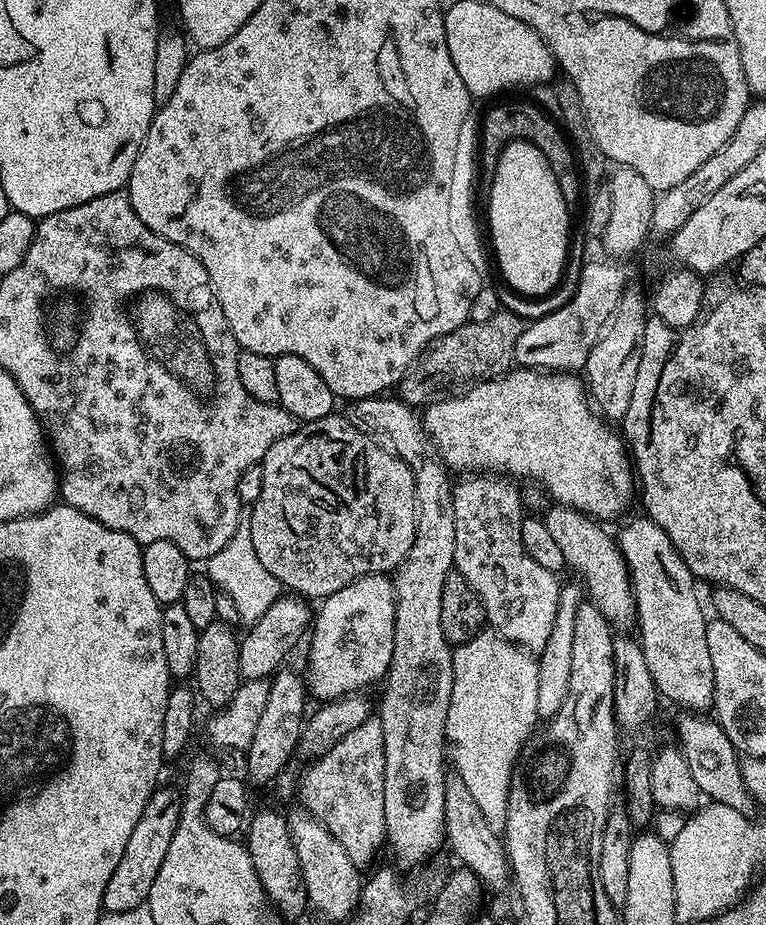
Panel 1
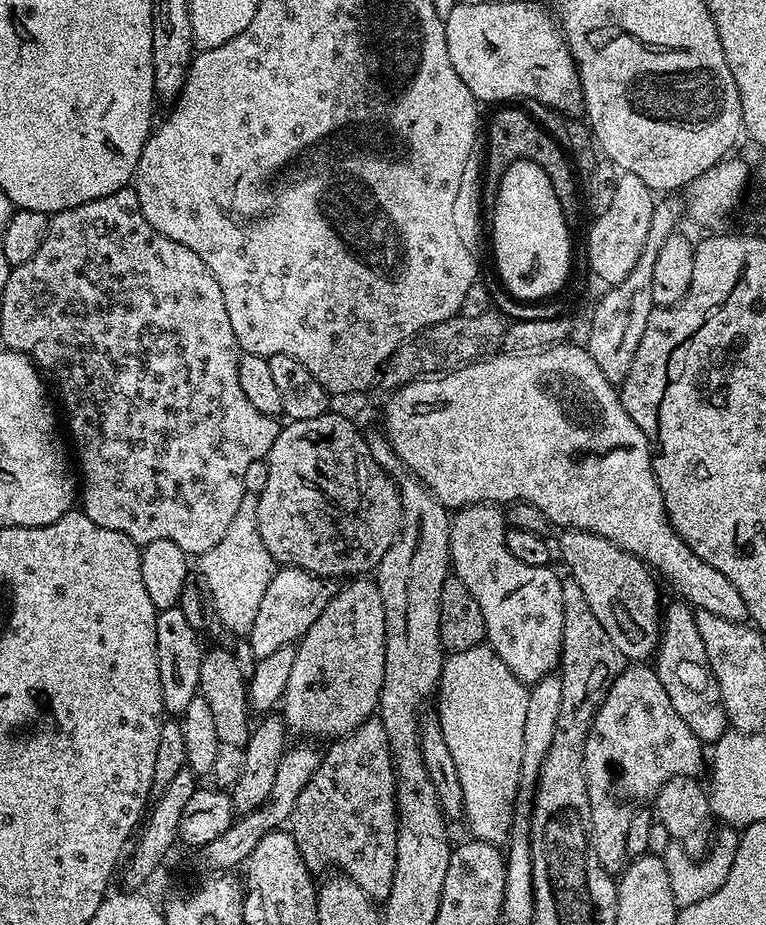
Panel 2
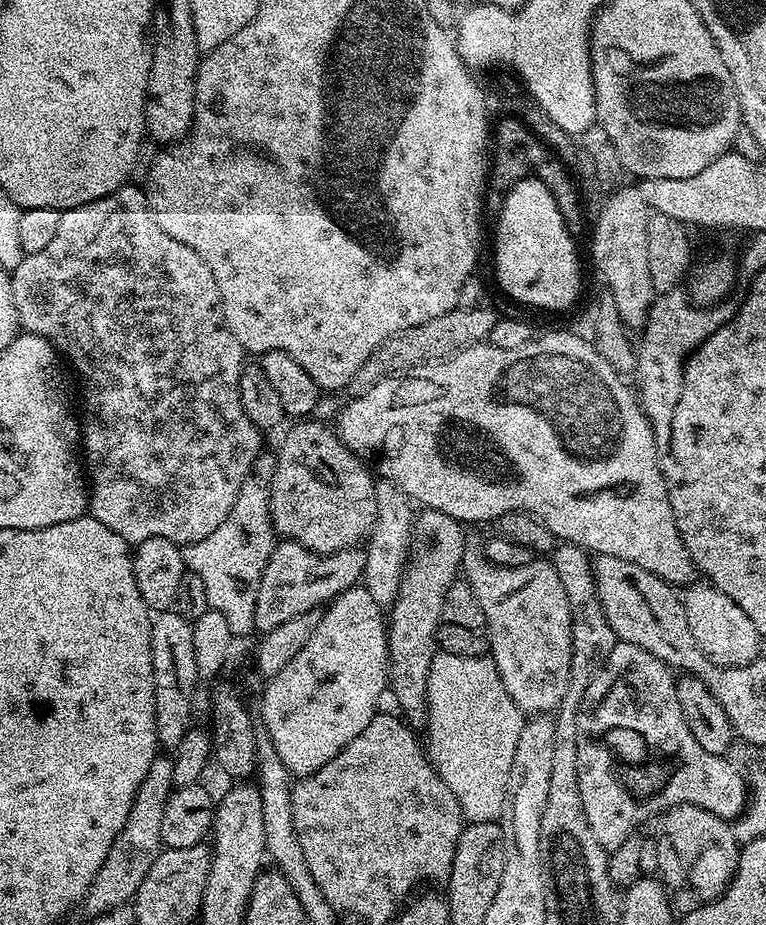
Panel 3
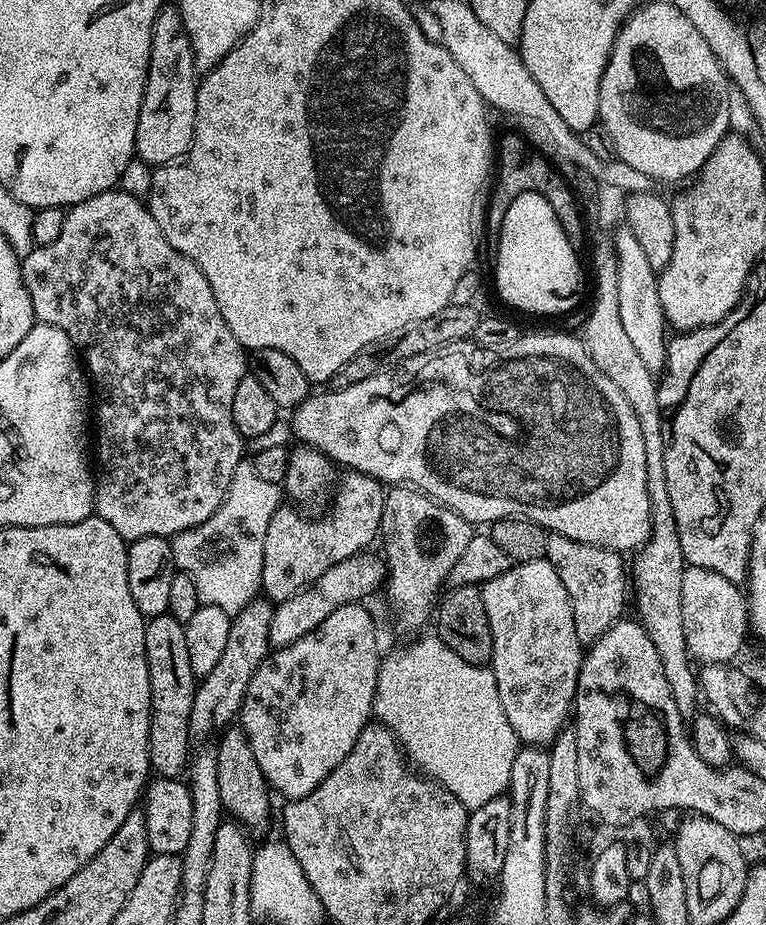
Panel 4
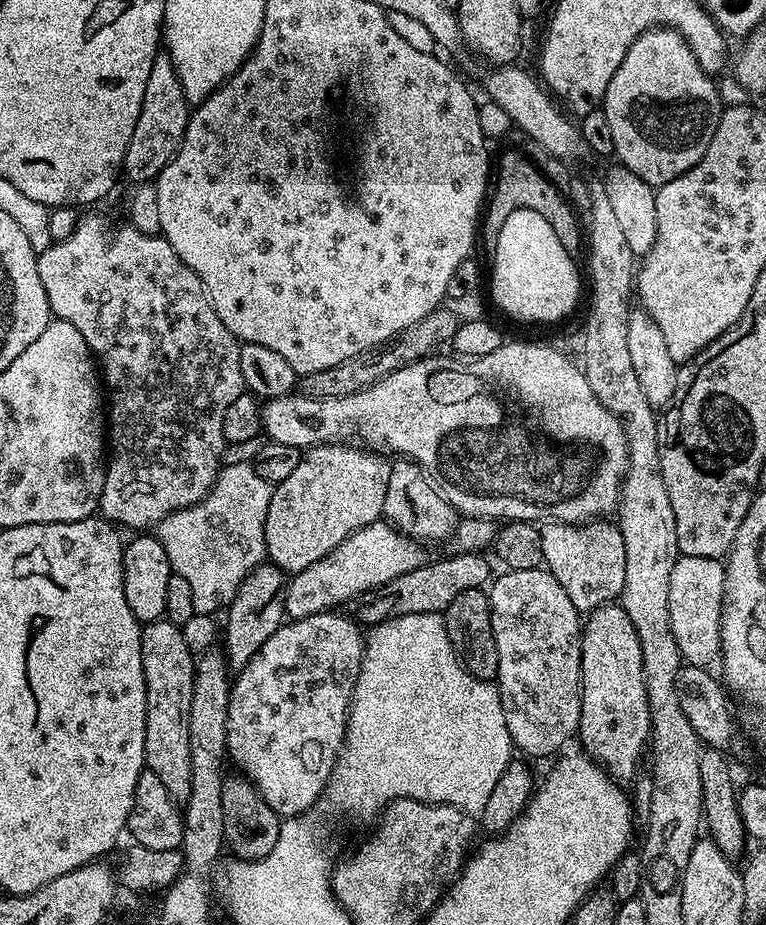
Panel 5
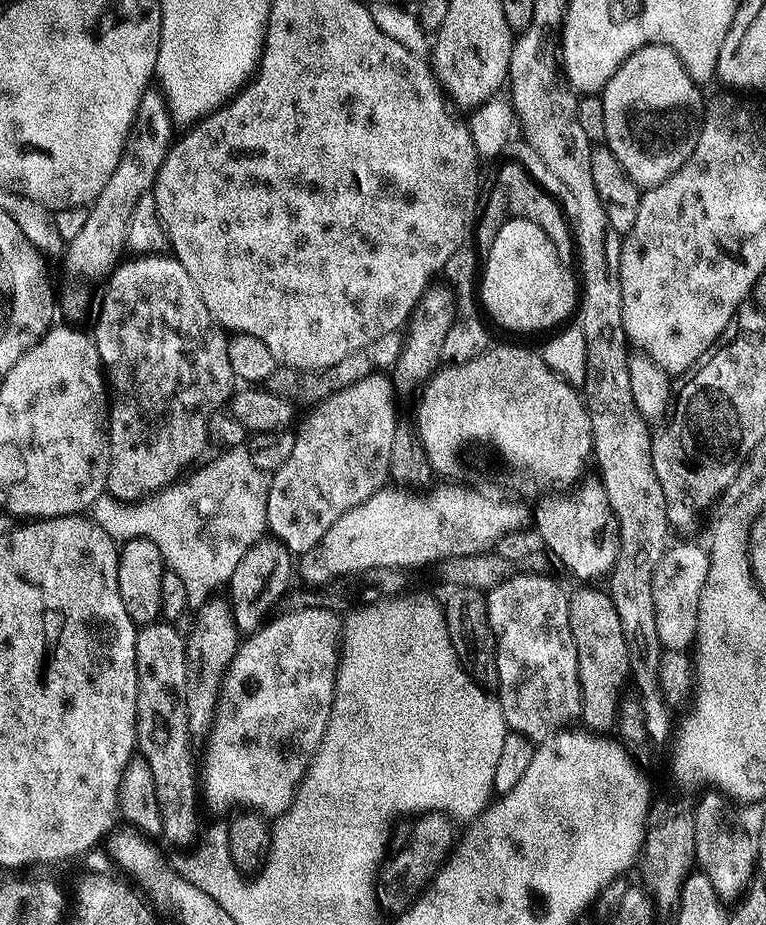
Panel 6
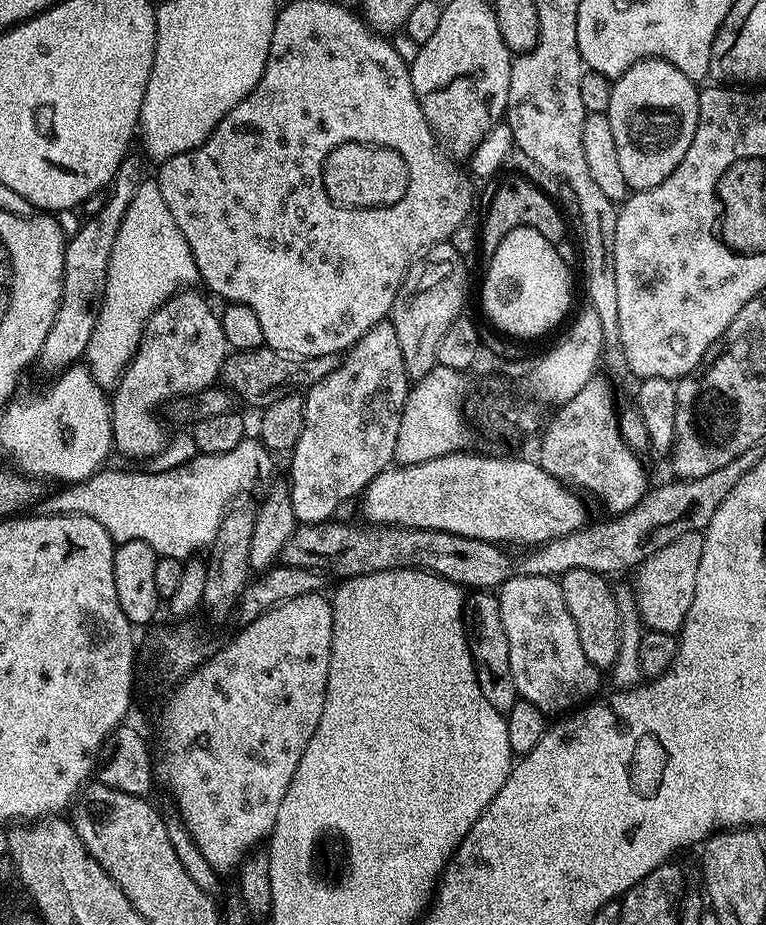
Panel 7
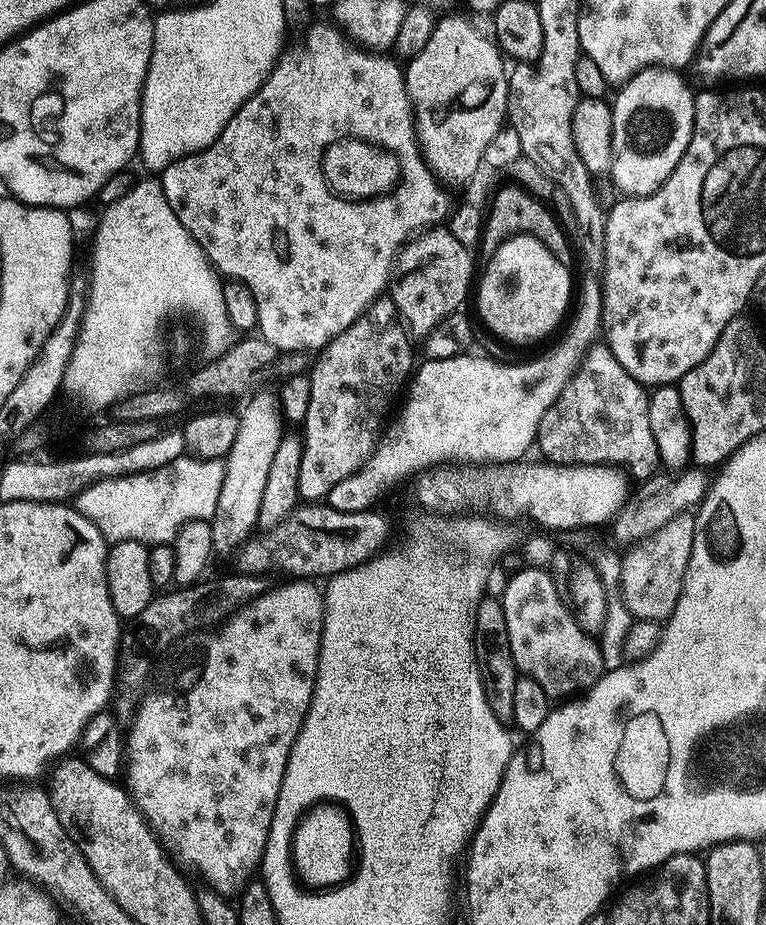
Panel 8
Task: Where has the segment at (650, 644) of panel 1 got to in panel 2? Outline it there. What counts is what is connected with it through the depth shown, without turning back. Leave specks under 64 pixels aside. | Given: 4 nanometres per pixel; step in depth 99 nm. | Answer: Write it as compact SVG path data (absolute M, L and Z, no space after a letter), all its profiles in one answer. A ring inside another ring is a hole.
M683 602L675 603L670 605L669 608L667 605L662 612L660 642L654 648L654 667L658 674L658 682L662 682L666 695L670 698L670 706L674 706L674 710L678 710L678 718L682 718L682 722L686 722L686 726L690 726L692 733L701 742L712 746L730 728L726 718L724 703L722 702L722 694L720 693L718 682L712 673L712 667L708 664L706 645L702 642L702 634L698 634L696 612Z

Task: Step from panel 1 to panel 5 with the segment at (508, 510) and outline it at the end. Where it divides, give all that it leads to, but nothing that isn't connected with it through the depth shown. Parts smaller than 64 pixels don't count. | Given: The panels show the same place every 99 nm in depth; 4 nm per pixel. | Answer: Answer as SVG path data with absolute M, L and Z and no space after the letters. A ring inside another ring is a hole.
M543 567L508 570L504 574L500 577L497 575L491 581L487 594L494 642L498 646L498 674L494 683L500 689L502 714L506 714L506 730L513 745L519 751L521 748L525 757L548 756L556 751L559 753L559 748L580 731L582 616L576 611L574 602L570 602L570 594L566 594L552 573Z

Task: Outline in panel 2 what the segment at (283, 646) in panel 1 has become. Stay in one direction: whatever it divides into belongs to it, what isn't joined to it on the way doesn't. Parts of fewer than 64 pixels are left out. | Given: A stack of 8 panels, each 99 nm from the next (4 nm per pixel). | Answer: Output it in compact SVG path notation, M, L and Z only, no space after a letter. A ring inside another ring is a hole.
M277 567L270 578L270 586L266 586L266 594L262 594L254 626L247 637L254 654L258 658L274 654L274 650L286 644L295 645L303 640L306 630L310 630L314 622L318 622L318 614L326 610L337 591L335 579L315 576L301 568Z

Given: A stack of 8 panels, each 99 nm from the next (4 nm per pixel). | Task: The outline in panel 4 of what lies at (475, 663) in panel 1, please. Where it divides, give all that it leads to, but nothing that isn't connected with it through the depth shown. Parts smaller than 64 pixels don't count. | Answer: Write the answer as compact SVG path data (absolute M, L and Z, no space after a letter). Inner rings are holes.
M438 634L431 635L421 635L416 638L421 640L381 659L372 711L375 719L395 734L405 757L423 775L450 790L469 810L486 806L490 798L498 798L508 791L518 741L510 722L506 722L506 710L502 710L502 698L498 698L491 667L462 662Z

